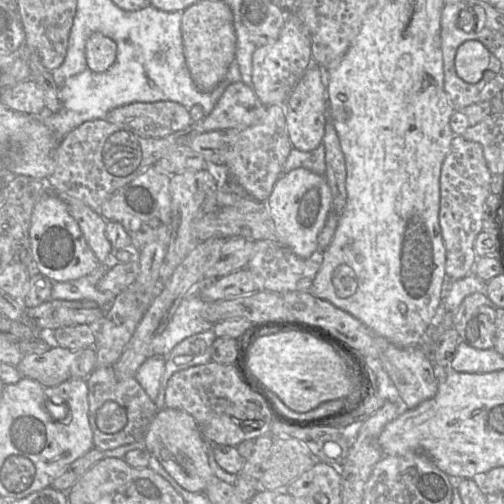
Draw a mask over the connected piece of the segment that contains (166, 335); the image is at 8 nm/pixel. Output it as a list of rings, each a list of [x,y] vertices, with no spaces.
[[[201,285],[195,288],[192,292],[190,292],[180,303],[176,311],[174,312],[173,316],[171,317],[167,327],[164,331],[155,337],[152,341],[152,355],[159,355],[159,356],[167,356],[170,354],[172,349],[180,343],[182,340],[197,334],[203,331],[209,330],[213,328],[214,324],[206,321],[201,312],[206,306],[207,303],[205,302],[200,296],[200,288]]]

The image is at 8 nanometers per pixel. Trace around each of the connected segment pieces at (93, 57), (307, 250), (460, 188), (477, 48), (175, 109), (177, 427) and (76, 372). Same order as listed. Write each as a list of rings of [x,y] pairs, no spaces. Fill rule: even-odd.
[[[95,32],[87,39],[85,53],[88,69],[96,73],[102,73],[114,64],[117,45],[112,39]]]
[[[306,168],[282,173],[276,180],[266,204],[274,222],[276,241],[301,258],[317,257],[320,253],[317,236],[332,207],[332,194],[325,176]]]
[[[454,135],[440,173],[439,224],[446,249],[445,271],[448,281],[471,273],[478,259],[474,241],[483,230],[483,205],[490,194],[490,173],[479,143]]]
[[[478,40],[462,43],[456,53],[455,70],[459,78],[469,84],[482,80],[489,69],[491,53]]]
[[[173,101],[127,104],[109,111],[104,120],[126,125],[139,135],[150,138],[169,136],[192,123],[189,109]]]
[[[164,408],[162,410],[159,410],[155,417],[153,418],[152,422],[149,425],[147,434],[144,438],[144,443],[146,446],[146,449],[150,452],[151,455],[154,455],[157,460],[160,462],[160,464],[163,466],[163,468],[166,470],[166,472],[185,490],[189,492],[200,492],[204,493],[208,485],[213,481],[213,479],[218,479],[214,476],[212,469],[208,462],[208,455],[205,451],[205,439],[203,438],[200,428],[196,422],[196,420],[191,416],[189,413],[185,412],[184,410],[180,409],[173,409],[173,408]]]
[[[56,344],[42,354],[24,354],[17,369],[23,377],[34,379],[45,387],[55,387],[69,379],[86,379],[96,368],[97,355],[94,347],[69,350]]]

